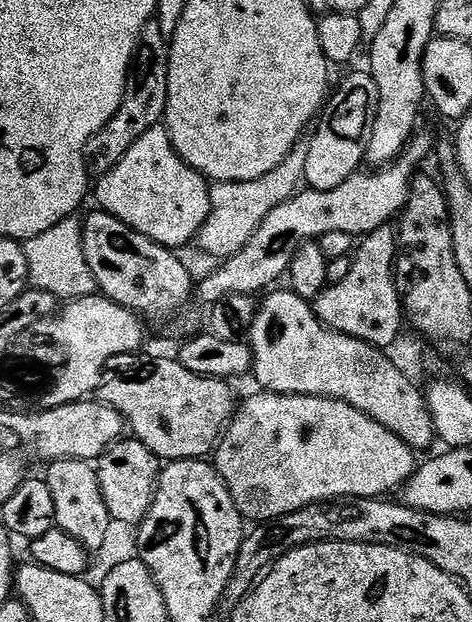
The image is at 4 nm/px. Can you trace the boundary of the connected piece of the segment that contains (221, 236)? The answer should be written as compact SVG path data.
M305 131L298 139L298 143L294 143L290 155L286 155L286 159L282 159L282 163L278 167L274 167L274 171L270 171L270 175L253 175L249 181L225 179L213 184L208 191L210 195L210 215L204 226L200 228L198 245L201 245L210 256L220 257L219 259L230 258L238 251L242 251L242 247L246 247L246 243L250 243L250 235L254 235L254 231L258 231L262 219L266 219L266 215L270 215L270 211L274 211L274 207L286 203L301 192L302 186L305 184L306 158L310 156L311 142L312 133Z

